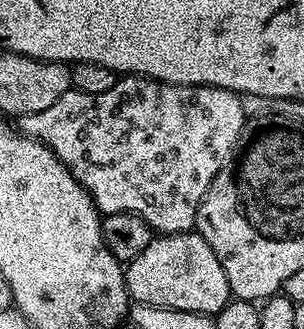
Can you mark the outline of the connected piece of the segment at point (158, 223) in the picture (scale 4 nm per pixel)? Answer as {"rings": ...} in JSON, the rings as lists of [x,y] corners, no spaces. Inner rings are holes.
{"rings":[[[123,75],[115,80],[113,87],[109,87],[109,91],[101,91],[101,95],[89,95],[89,91],[81,91],[72,87],[69,91],[65,91],[65,95],[61,95],[61,99],[57,99],[57,103],[52,103],[45,111],[37,111],[37,115],[25,115],[18,118],[17,125],[22,132],[45,143],[55,152],[57,159],[61,159],[61,163],[65,163],[69,167],[71,174],[91,192],[91,198],[94,199],[100,214],[132,213],[140,217],[156,234],[185,233],[195,229],[197,211],[201,207],[213,179],[217,179],[223,166],[232,160],[233,150],[244,136],[245,118],[239,99],[240,94],[230,93],[228,89],[212,85],[174,85],[164,81],[154,81],[152,77]]]}

